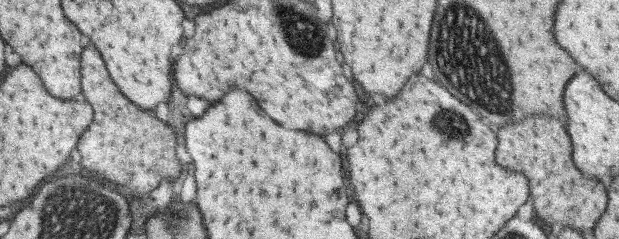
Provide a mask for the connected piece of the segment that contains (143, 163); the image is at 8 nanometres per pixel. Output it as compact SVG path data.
M94 45L82 53L82 93L94 109L94 121L78 145L84 169L130 189L130 195L136 197L146 197L162 179L174 181L180 175L182 165L176 159L176 132L168 123L158 120L152 110L138 107L118 91Z

